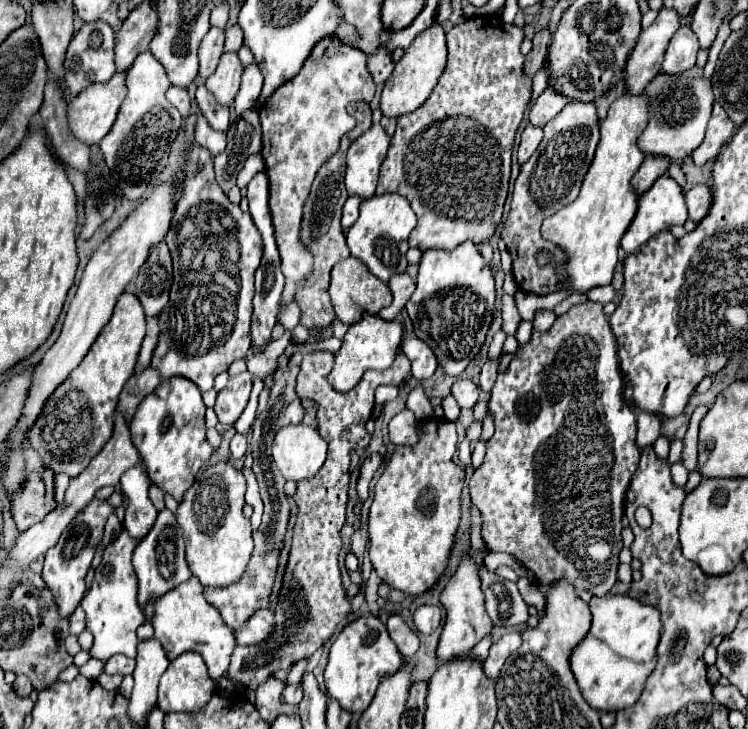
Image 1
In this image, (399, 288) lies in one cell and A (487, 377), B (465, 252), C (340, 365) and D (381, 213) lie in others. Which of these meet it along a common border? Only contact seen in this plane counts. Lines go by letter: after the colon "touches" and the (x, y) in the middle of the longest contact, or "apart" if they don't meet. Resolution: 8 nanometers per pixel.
A: apart
B: touches (411, 294)
C: touches (384, 319)
D: touches (396, 275)

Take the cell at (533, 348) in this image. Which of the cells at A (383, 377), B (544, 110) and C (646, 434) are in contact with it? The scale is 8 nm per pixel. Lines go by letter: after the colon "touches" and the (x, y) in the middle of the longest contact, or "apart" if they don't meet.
A: apart
B: apart
C: touches (635, 432)

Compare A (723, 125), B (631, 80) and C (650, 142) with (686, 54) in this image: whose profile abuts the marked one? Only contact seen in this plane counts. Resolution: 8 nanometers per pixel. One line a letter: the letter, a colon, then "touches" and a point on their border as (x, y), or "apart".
A: apart
B: touches (667, 47)
C: touches (676, 73)

